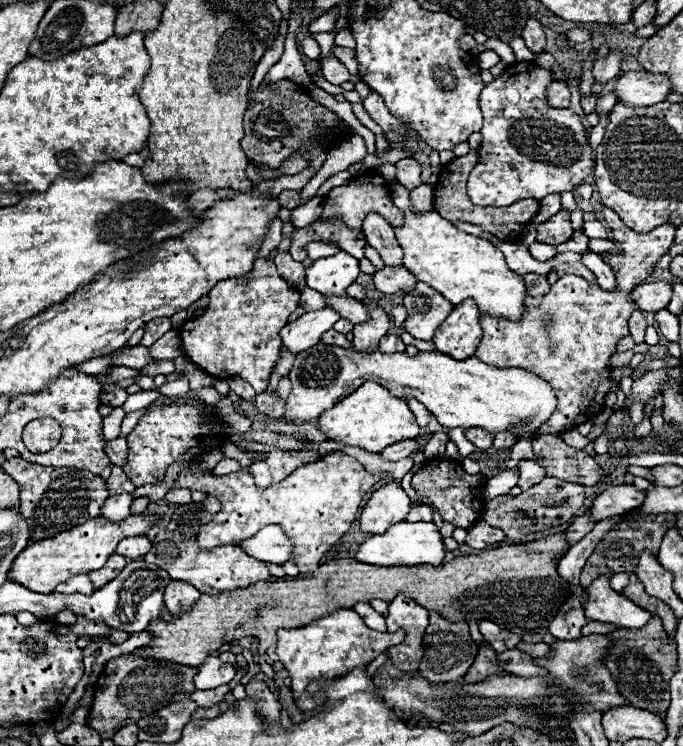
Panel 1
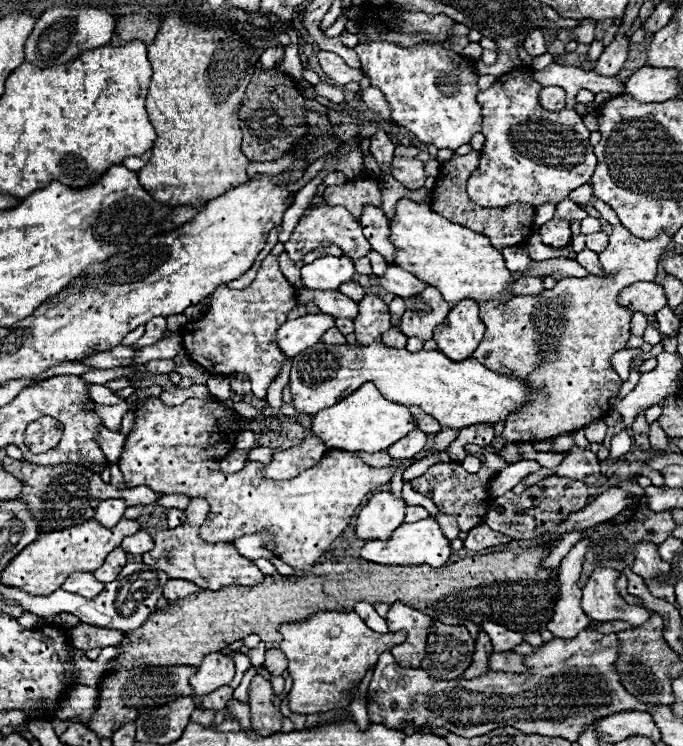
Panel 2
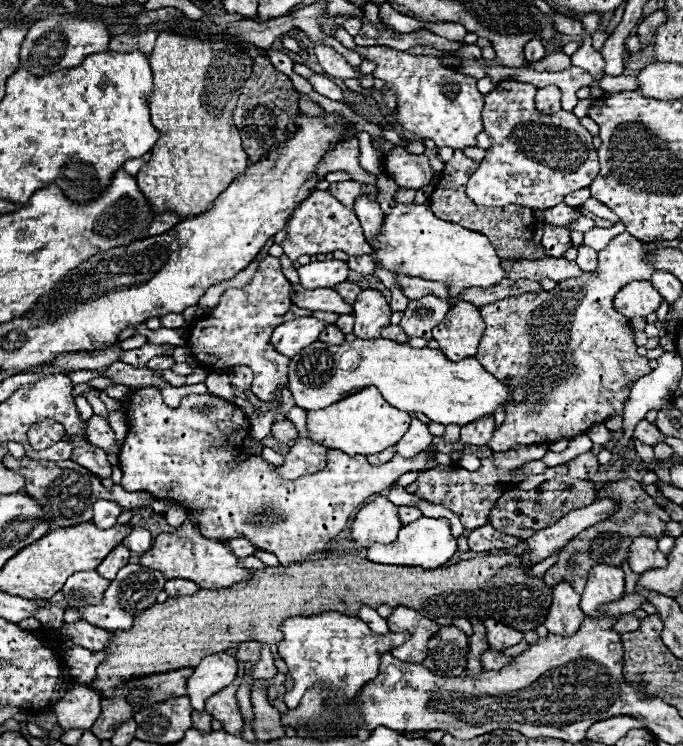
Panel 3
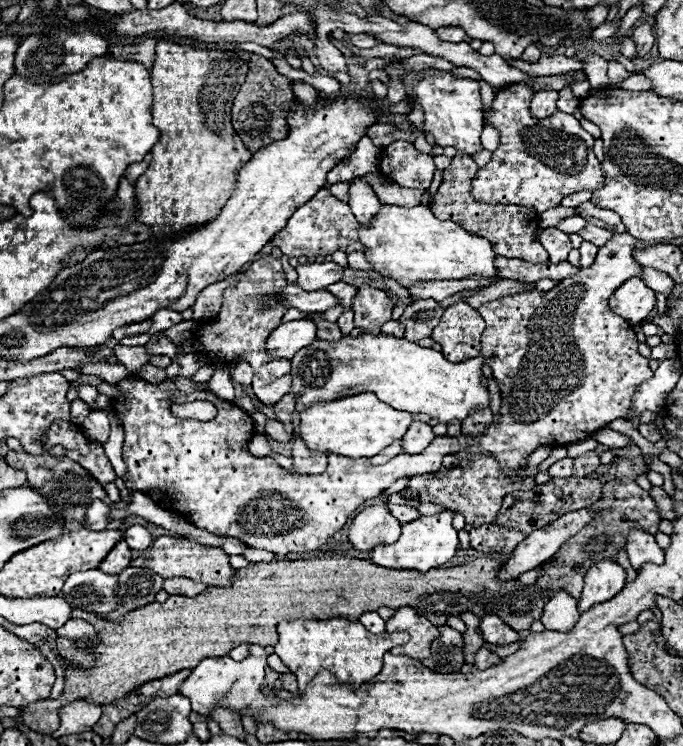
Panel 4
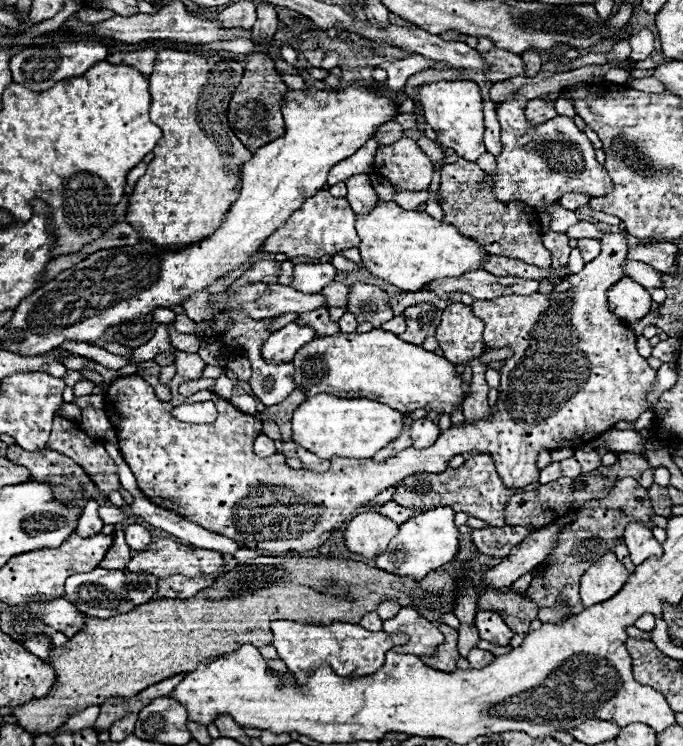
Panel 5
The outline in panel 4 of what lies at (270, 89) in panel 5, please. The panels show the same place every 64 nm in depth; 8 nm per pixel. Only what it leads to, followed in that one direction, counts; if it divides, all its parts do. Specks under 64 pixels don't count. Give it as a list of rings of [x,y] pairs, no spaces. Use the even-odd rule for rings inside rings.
[[[252,54],[250,60],[250,72],[246,76],[246,82],[240,86],[240,92],[234,98],[232,106],[232,126],[238,132],[238,136],[244,140],[246,148],[256,154],[260,148],[268,146],[270,142],[284,140],[290,132],[286,116],[290,106],[296,102],[292,94],[292,80],[278,74],[274,64],[258,54]]]

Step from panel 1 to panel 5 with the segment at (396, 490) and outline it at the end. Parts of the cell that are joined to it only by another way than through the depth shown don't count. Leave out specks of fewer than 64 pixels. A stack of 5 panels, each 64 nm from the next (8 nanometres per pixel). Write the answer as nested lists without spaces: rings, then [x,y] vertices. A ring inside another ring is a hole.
[[[376,510],[358,514],[346,528],[344,540],[346,546],[364,556],[364,558],[376,558],[388,546],[388,542],[396,536],[398,524],[390,518],[384,518]]]

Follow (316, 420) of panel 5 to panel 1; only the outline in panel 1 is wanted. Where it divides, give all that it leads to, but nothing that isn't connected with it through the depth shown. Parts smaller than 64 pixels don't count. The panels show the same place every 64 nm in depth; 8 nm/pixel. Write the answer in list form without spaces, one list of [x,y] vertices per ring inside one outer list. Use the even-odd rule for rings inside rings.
[[[364,382],[356,392],[338,402],[332,410],[326,410],[318,420],[320,430],[334,442],[364,448],[368,452],[380,452],[402,440],[418,436],[418,422],[410,412],[408,404],[392,396],[386,388],[376,382]]]

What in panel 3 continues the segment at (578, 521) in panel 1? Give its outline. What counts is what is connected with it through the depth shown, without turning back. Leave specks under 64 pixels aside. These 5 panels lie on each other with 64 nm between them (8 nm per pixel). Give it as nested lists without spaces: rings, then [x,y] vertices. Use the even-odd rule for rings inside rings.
[[[562,548],[542,562],[534,565],[530,570],[530,576],[537,578],[543,577],[545,572],[557,562],[561,550]]]

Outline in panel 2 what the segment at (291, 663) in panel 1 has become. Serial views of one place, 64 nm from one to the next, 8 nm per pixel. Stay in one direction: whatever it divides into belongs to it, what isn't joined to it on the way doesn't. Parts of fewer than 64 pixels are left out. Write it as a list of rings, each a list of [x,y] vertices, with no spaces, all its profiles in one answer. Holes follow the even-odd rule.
[[[320,612],[304,622],[282,624],[278,632],[284,636],[280,650],[288,658],[288,672],[294,680],[290,690],[290,710],[298,714],[326,712],[348,706],[348,686],[360,682],[378,656],[406,640],[404,630],[376,634],[356,612]]]

